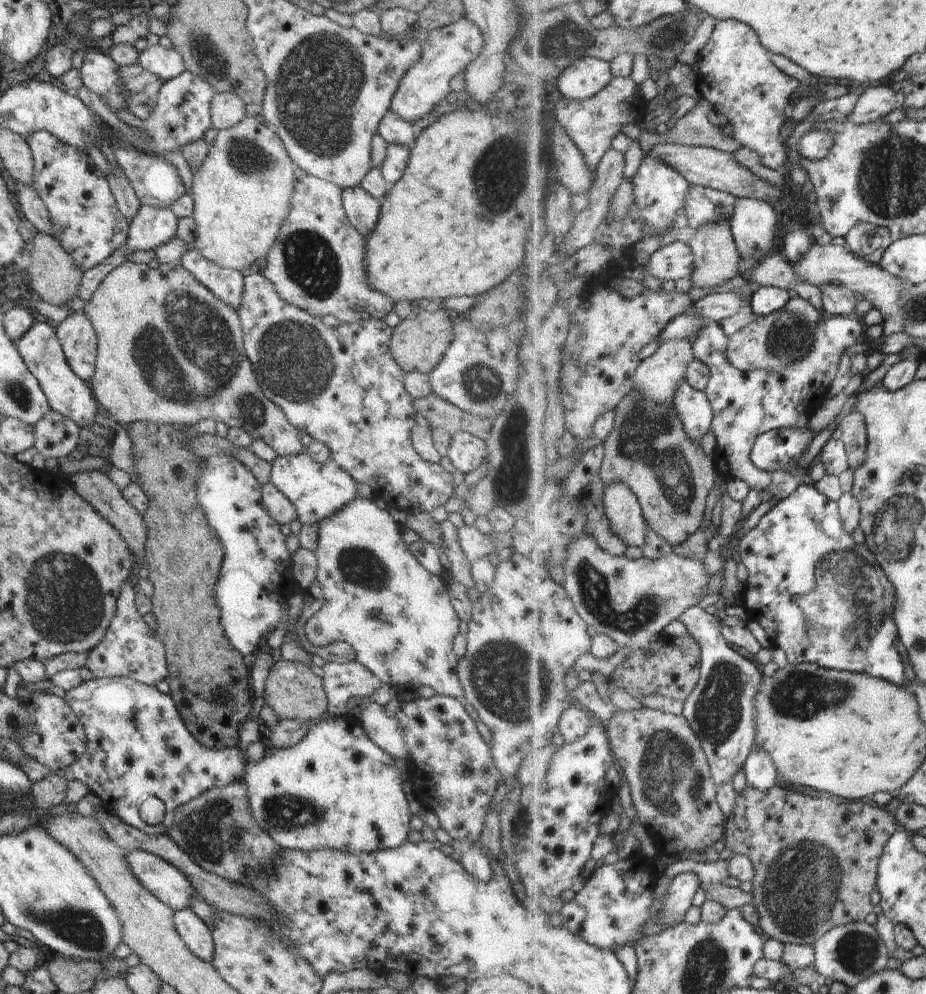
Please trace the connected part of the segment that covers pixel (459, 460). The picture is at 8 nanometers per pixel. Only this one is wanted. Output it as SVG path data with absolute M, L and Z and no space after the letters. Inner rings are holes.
M460 431L451 435L447 457L453 468L468 474L486 464L488 448L484 440L472 436L470 432Z

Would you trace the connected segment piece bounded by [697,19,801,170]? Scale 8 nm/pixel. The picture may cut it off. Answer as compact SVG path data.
M724 19L716 22L711 36L699 54L697 64L708 88L708 90L699 92L702 98L712 102L716 107L715 110L727 117L735 131L736 140L742 146L757 152L765 166L774 170L787 168L786 164L790 159L789 147L782 140L782 128L787 124L786 108L790 106L792 96L800 88L800 80L776 68L776 64L771 60L772 52L764 46L760 35L752 26L739 20Z

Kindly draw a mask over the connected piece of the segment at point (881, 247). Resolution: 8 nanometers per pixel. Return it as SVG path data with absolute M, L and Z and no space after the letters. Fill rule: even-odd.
M859 224L845 237L852 252L868 262L880 265L890 246L894 244L892 231L888 227L873 224Z

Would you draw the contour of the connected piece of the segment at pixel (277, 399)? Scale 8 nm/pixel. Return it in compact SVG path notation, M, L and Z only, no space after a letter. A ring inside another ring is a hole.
M260 272L244 277L244 294L237 313L243 330L244 350L264 396L282 409L292 426L326 444L330 458L355 482L370 486L374 498L382 498L388 504L388 510L402 510L406 500L408 513L431 512L454 496L456 484L452 474L441 464L422 460L412 446L410 435L417 425L417 410L412 404L414 399L404 388L404 370L390 354L388 343L393 328L386 321L364 319L329 327L321 318L314 318L280 298L272 282Z

